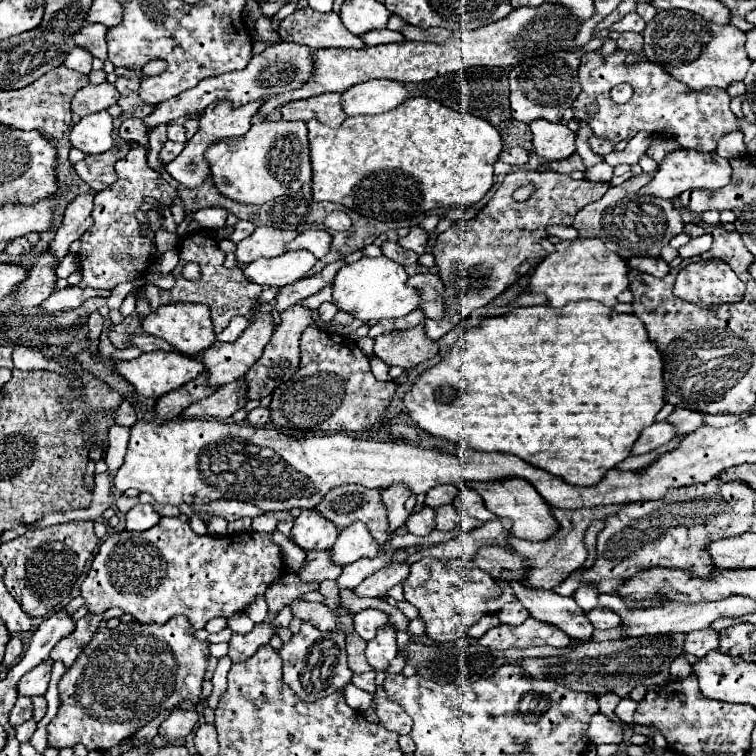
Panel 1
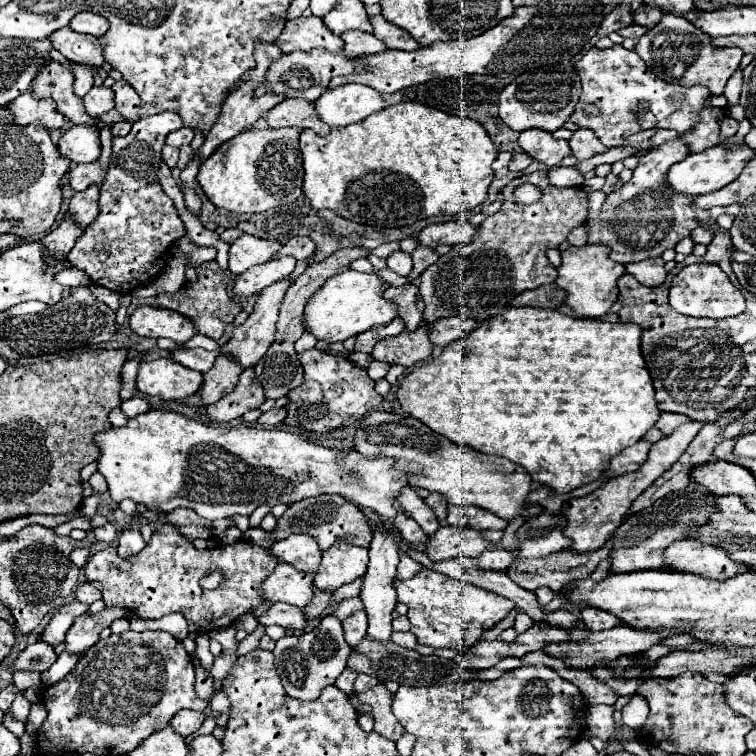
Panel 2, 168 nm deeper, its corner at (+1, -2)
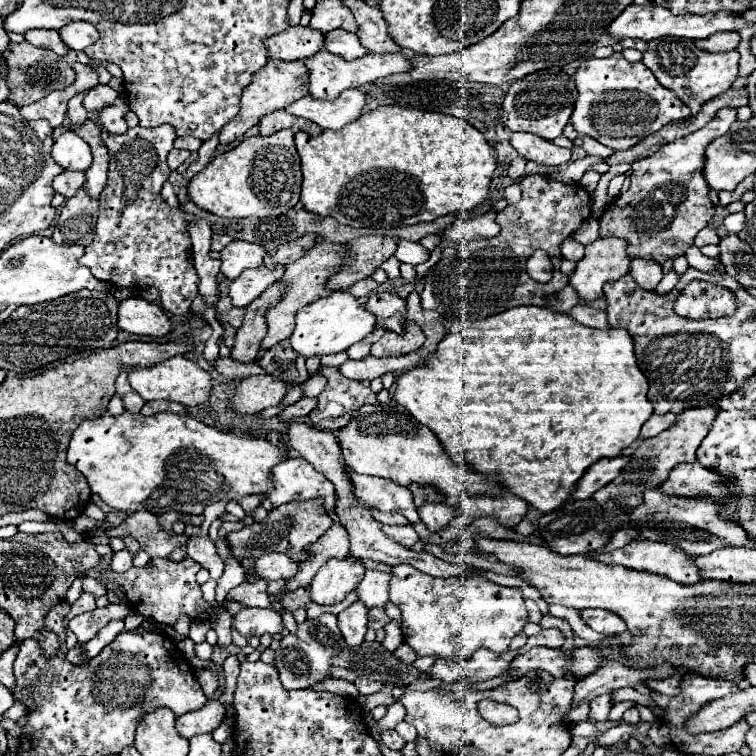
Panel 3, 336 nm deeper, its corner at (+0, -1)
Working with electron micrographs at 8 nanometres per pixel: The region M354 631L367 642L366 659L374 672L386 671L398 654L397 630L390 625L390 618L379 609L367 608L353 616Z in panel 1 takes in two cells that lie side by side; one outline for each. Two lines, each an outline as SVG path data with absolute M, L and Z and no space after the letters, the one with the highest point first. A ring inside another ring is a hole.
M367 608L353 616L354 631L361 636L362 641L371 641L376 637L379 628L390 626L390 618L379 609Z
M390 626L379 628L376 637L367 642L366 659L374 672L386 671L389 663L398 654L397 630Z

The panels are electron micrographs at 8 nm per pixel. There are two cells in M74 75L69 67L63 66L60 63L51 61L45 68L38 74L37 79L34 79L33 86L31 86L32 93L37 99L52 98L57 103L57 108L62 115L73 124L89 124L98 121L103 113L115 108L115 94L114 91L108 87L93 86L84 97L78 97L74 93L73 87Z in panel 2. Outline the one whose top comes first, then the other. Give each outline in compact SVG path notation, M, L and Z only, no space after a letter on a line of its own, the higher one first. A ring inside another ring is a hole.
M51 61L34 79L32 93L37 99L52 98L62 115L73 124L93 123L93 117L87 115L83 100L74 93L74 75L69 67Z
M104 85L93 86L84 97L81 97L87 115L96 121L103 113L115 108L114 98L114 91Z

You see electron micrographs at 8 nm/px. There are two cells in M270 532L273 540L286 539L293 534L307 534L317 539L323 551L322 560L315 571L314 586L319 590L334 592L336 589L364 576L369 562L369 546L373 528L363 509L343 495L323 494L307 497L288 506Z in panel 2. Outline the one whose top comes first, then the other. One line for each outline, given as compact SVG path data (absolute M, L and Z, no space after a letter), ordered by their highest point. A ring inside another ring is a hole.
M323 494L307 497L298 503L288 506L286 512L278 518L275 529L270 532L273 540L286 539L293 534L314 536L322 551L329 550L339 539L346 539L354 546L369 548L373 539L373 528L363 509L343 495Z
M339 539L324 551L315 571L314 586L319 590L334 592L336 589L364 576L369 562L369 548L354 546L346 539Z

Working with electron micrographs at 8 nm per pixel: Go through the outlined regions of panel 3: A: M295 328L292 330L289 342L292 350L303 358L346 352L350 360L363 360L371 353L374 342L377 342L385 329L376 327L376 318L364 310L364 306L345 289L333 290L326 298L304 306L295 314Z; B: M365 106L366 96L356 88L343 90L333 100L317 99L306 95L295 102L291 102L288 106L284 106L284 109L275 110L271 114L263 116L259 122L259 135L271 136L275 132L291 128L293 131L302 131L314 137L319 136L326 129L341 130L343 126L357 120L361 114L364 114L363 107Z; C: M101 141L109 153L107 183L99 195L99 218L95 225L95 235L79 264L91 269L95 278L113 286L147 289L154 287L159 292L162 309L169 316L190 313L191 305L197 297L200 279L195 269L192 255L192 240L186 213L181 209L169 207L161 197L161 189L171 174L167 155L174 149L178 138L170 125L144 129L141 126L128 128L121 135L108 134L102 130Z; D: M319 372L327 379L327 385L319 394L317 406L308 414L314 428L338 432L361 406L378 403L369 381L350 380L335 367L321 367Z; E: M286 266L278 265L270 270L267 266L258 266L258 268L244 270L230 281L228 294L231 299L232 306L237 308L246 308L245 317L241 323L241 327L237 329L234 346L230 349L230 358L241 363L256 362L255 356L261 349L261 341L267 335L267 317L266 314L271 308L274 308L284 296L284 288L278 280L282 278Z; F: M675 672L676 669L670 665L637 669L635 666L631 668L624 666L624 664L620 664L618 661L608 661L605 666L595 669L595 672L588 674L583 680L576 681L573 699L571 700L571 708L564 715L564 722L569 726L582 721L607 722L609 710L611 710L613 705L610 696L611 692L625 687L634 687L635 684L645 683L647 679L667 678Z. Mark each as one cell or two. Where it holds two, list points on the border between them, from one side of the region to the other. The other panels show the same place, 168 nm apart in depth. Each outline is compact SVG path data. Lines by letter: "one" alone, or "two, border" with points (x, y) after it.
A: two, border (376, 327), (360, 340), (345, 351)
B: two, border (283, 109), (296, 116), (313, 121), (322, 130)
C: one
D: one
E: two, border (277, 282), (275, 281), (245, 307)
F: two, border (609, 694), (596, 695), (588, 703), (588, 717), (590, 720)

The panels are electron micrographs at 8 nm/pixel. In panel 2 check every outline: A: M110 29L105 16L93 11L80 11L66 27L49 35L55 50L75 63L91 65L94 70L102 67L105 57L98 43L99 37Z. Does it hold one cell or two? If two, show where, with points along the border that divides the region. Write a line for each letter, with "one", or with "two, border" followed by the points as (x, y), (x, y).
A: two, border (68, 24), (76, 32), (93, 34), (98, 37)

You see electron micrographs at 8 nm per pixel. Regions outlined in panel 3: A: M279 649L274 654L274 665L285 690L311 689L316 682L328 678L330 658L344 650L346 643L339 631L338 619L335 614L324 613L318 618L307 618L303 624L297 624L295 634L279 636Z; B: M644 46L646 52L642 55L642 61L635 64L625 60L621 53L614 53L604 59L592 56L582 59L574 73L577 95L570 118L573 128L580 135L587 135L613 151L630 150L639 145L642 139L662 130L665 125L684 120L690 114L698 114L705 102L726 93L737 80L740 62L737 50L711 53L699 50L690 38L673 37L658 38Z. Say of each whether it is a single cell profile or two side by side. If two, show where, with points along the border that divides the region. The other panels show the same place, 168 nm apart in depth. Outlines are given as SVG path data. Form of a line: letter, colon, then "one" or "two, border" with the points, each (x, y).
A: one
B: two, border (642, 60), (656, 80), (673, 92), (690, 113)

